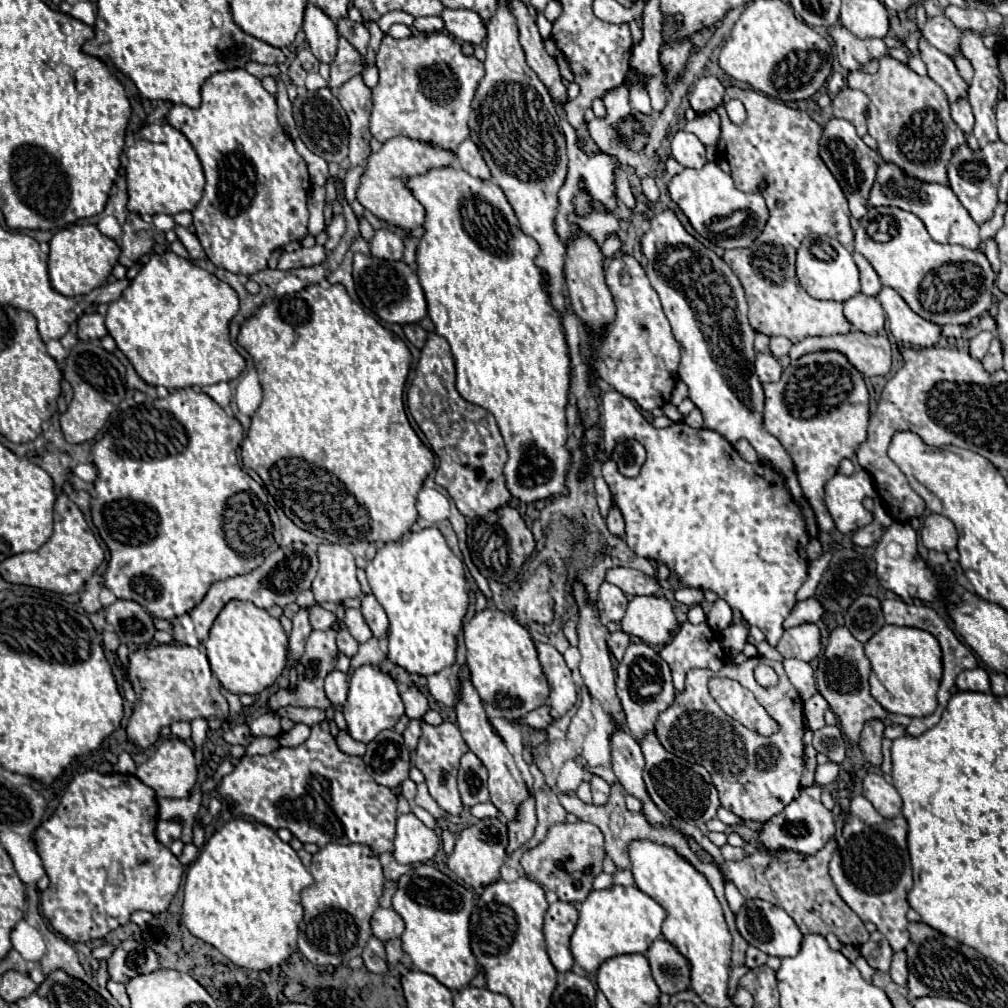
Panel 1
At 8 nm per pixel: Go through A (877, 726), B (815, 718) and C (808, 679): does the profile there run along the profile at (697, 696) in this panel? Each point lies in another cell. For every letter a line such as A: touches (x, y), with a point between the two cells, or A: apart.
A: apart
B: touches (803, 710)
C: touches (790, 682)

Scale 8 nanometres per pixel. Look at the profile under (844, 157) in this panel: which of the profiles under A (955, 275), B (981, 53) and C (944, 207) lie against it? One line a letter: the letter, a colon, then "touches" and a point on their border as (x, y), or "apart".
A: touches (863, 215)
B: apart
C: touches (873, 183)

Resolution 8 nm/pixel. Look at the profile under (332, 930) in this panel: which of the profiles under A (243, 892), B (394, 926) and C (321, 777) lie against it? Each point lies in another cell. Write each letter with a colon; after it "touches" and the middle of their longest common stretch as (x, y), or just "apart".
A: touches (302, 905)
B: touches (370, 920)
C: touches (352, 843)

